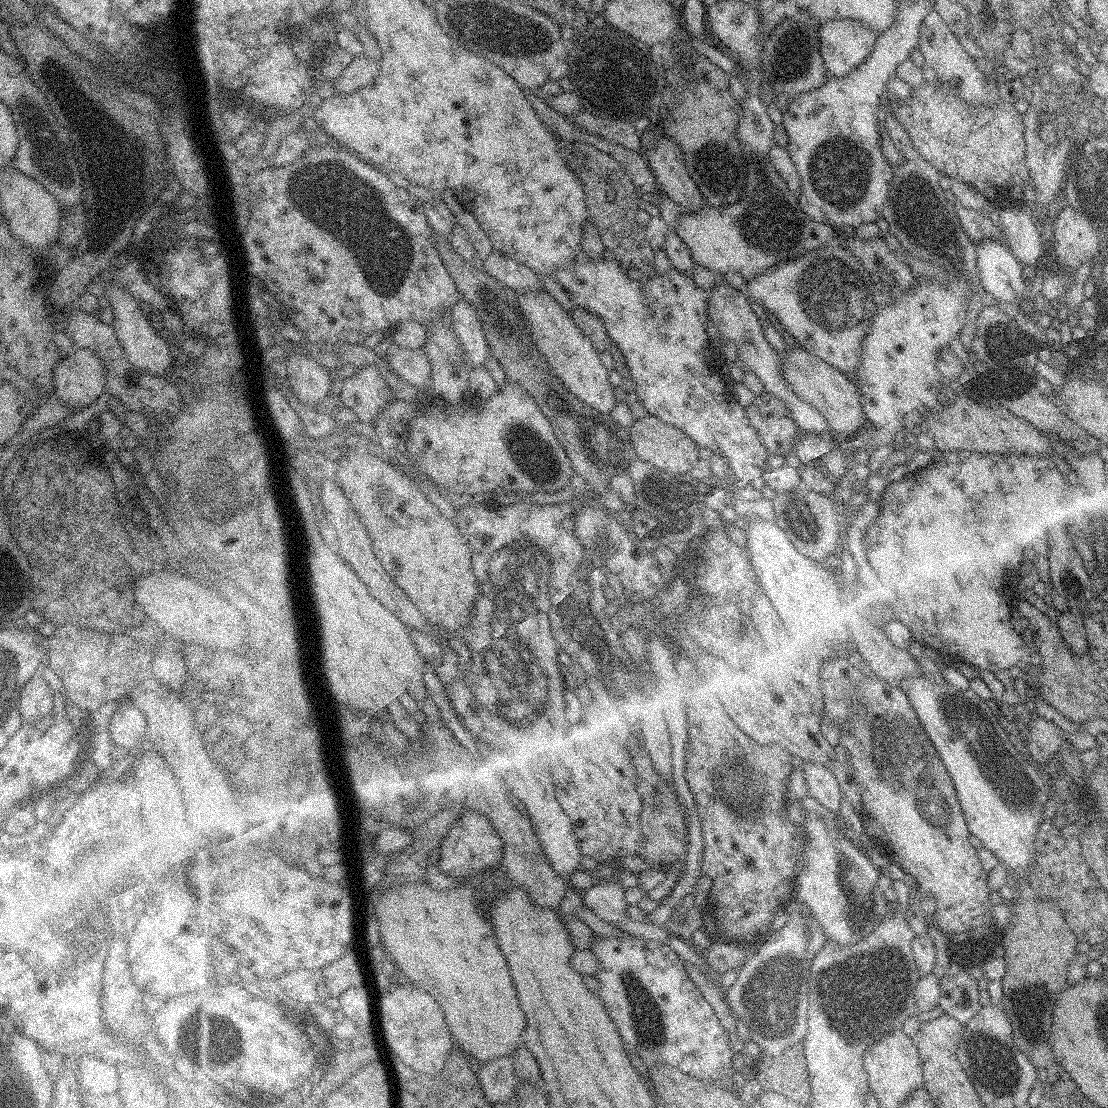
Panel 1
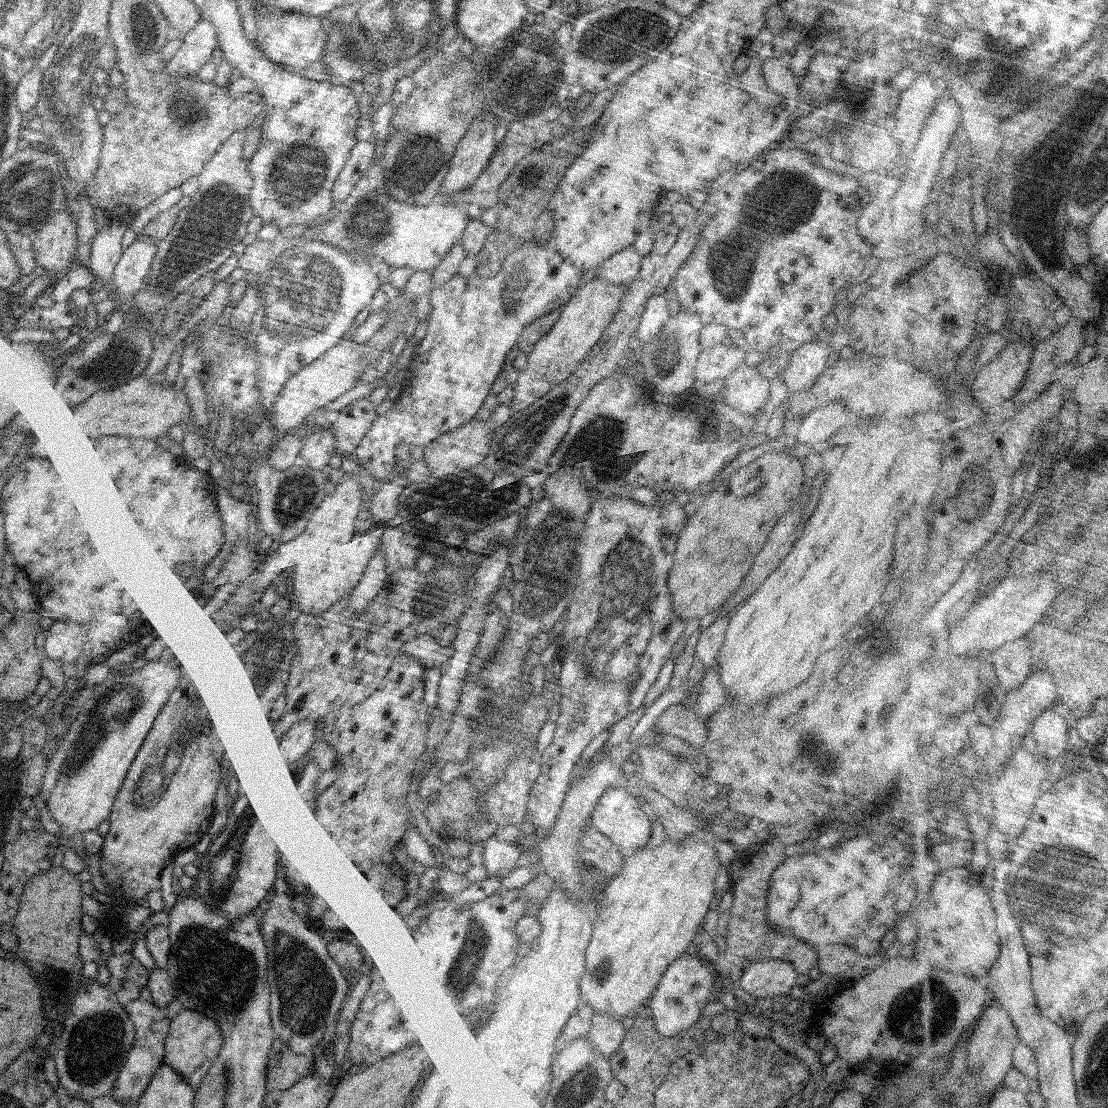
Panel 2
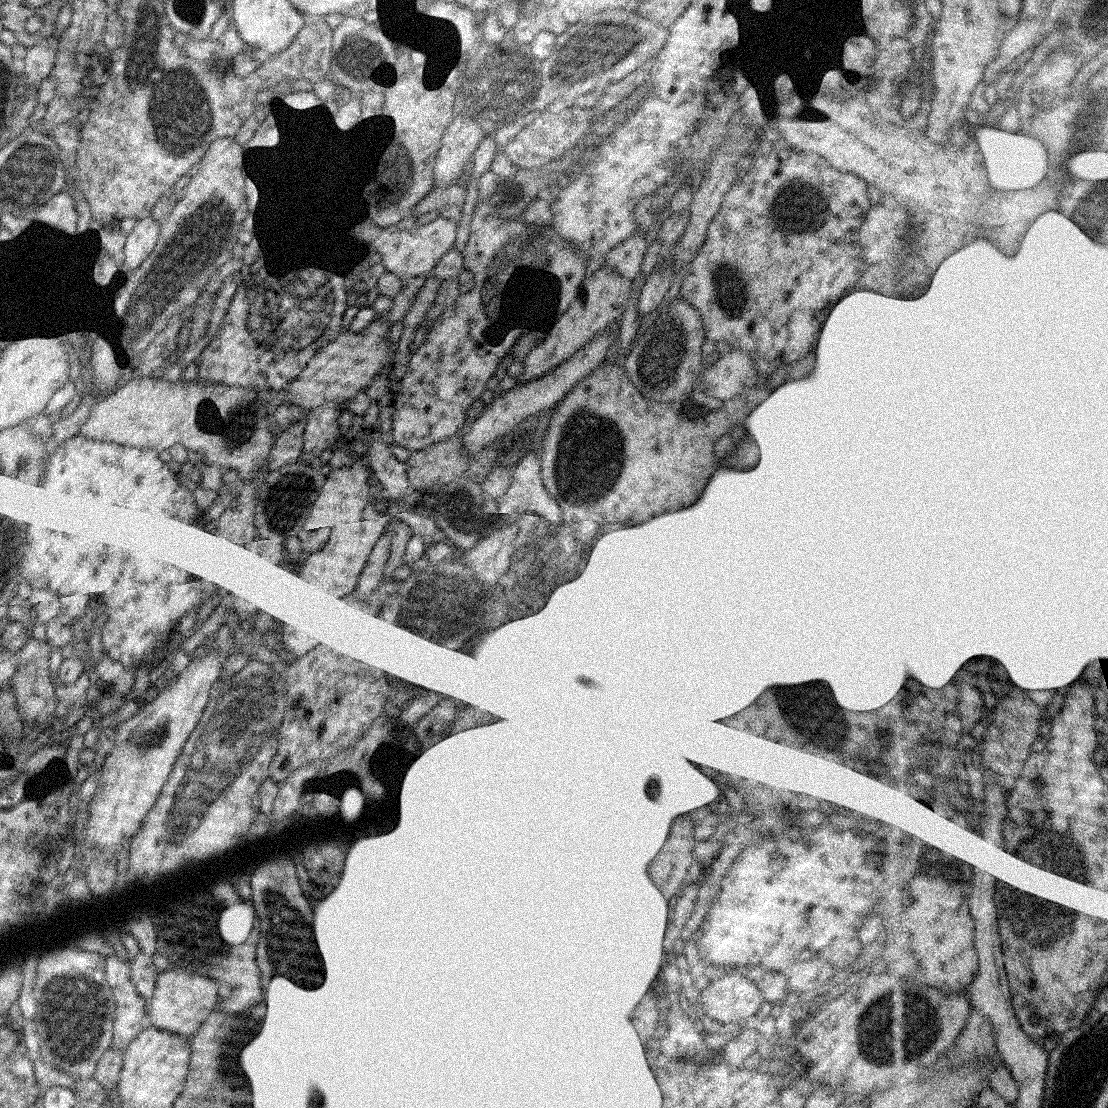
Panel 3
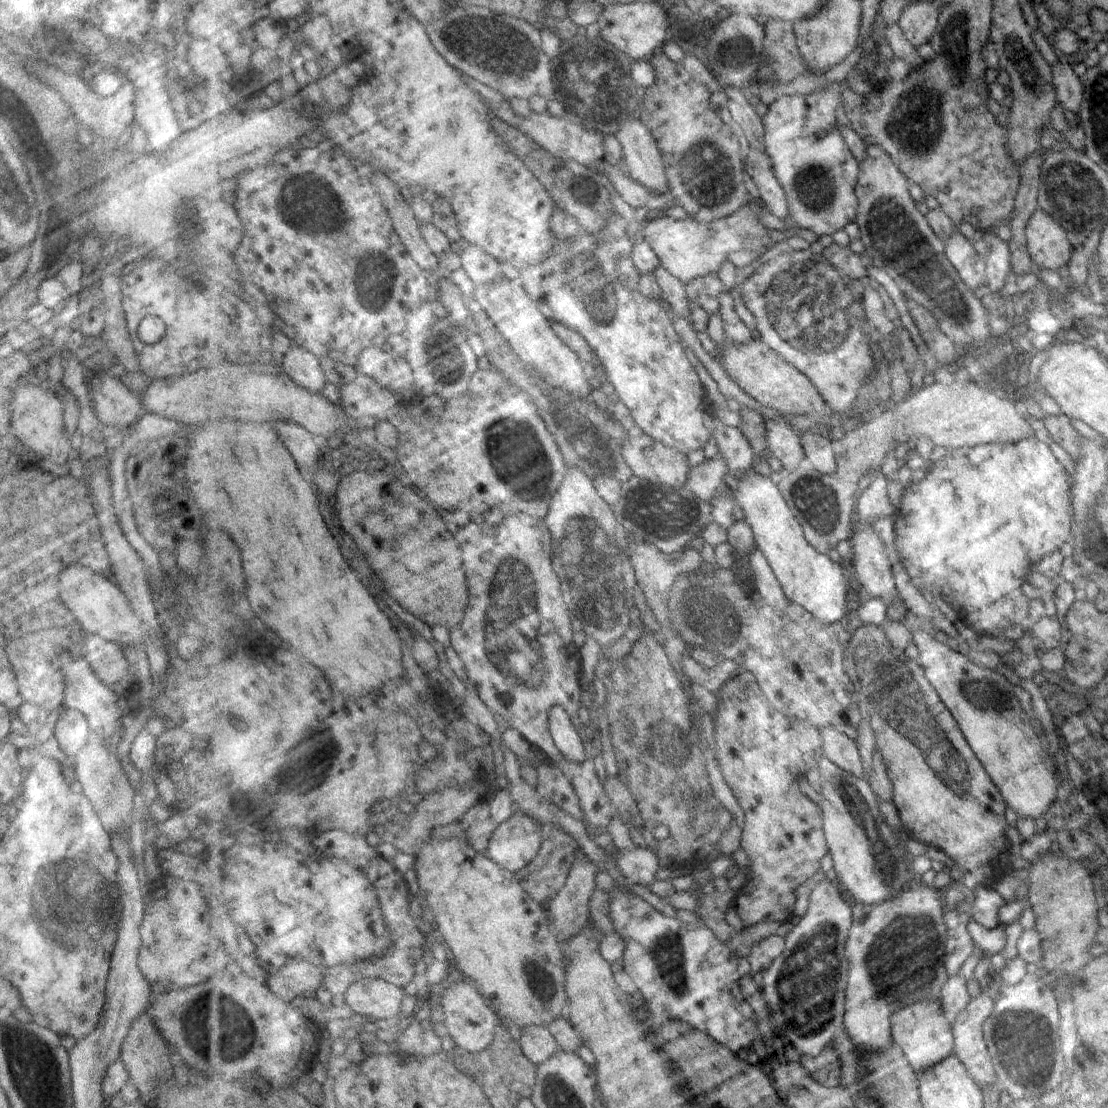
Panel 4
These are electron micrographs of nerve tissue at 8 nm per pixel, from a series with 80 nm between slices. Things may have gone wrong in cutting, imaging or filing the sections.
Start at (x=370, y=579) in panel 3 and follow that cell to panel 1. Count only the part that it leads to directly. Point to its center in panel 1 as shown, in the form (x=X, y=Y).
(x=774, y=635)

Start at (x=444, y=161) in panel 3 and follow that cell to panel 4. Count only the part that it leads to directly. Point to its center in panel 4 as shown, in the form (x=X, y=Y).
(x=641, y=157)

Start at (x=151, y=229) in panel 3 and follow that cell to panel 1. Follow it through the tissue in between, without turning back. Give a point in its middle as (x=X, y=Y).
(x=1000, y=273)

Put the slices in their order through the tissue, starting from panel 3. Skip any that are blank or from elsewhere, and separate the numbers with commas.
3, 4, 2, 1

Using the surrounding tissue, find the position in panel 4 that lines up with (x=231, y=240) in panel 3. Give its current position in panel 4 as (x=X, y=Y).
(x=867, y=246)

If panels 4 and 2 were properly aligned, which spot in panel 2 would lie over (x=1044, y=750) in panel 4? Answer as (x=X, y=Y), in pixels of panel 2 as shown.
(x=65, y=756)

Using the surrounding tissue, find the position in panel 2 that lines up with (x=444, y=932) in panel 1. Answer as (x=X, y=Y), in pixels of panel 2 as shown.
(x=652, y=897)

